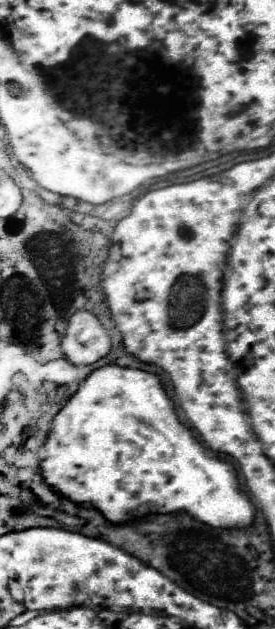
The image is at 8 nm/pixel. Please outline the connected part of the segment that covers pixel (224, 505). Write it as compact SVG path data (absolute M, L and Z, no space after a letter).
M107 364L93 370L77 392L55 414L51 430L43 444L45 458L39 462L43 482L59 496L75 502L81 508L95 508L107 522L119 524L131 508L153 502L157 512L173 514L185 512L211 528L251 528L255 520L255 506L247 494L241 492L235 466L211 454L191 430L179 422L175 404L167 396L161 378L139 368L125 368Z

